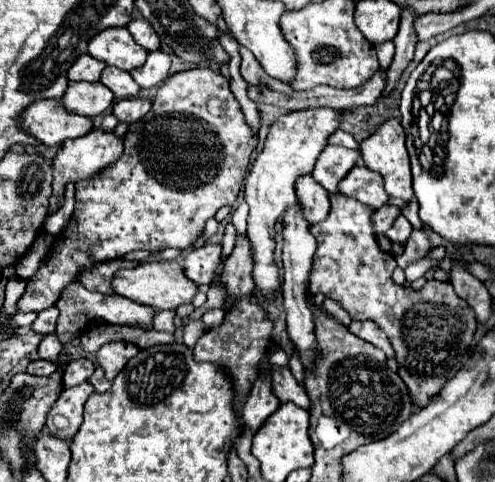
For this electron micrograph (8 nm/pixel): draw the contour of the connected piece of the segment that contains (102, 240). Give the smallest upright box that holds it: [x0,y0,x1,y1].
[17,68,257,312]

